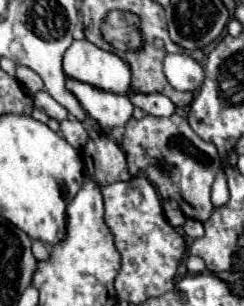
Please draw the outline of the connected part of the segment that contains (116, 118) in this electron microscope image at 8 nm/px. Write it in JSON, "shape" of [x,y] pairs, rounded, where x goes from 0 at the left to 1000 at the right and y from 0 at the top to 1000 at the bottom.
{"shape":[[[275,258],[275,291],[316,317],[340,363],[389,389],[422,422],[504,415],[545,369],[545,343],[520,317],[406,297],[357,271]]]}

